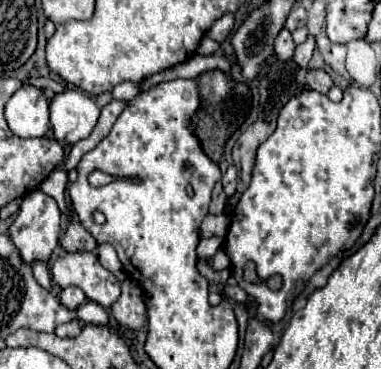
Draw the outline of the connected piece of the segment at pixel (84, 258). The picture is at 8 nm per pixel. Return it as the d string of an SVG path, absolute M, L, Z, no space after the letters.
M65 252L53 262L51 280L59 288L79 286L91 302L103 308L113 306L121 294L119 280L99 264L95 252Z

